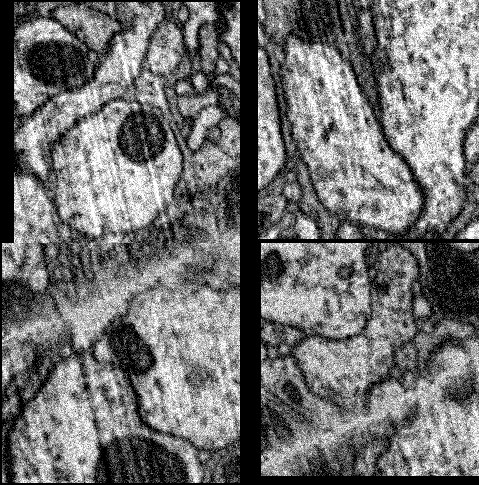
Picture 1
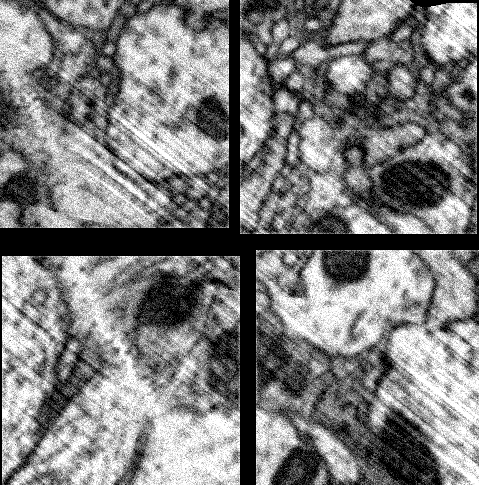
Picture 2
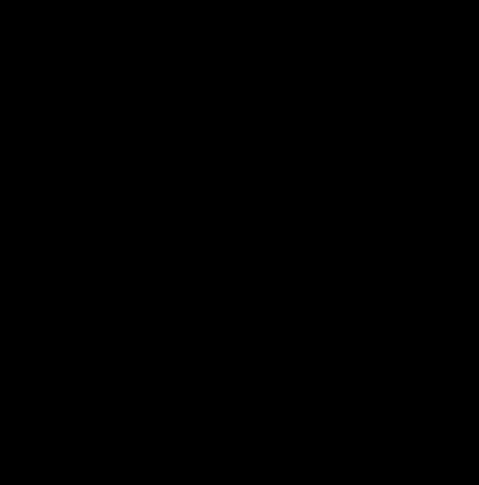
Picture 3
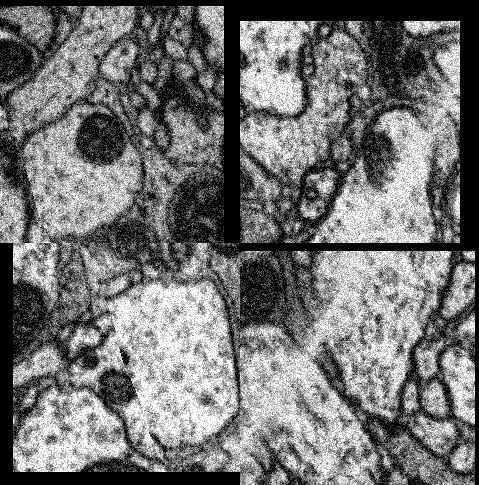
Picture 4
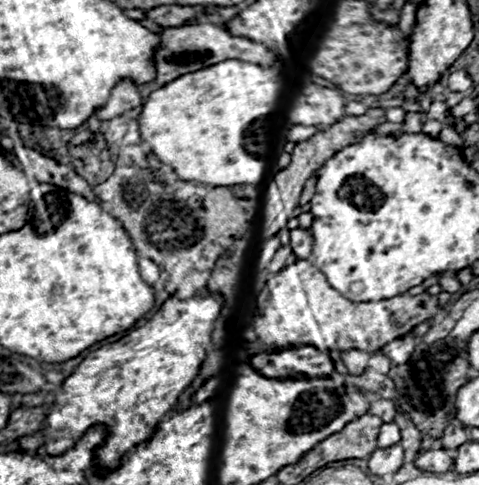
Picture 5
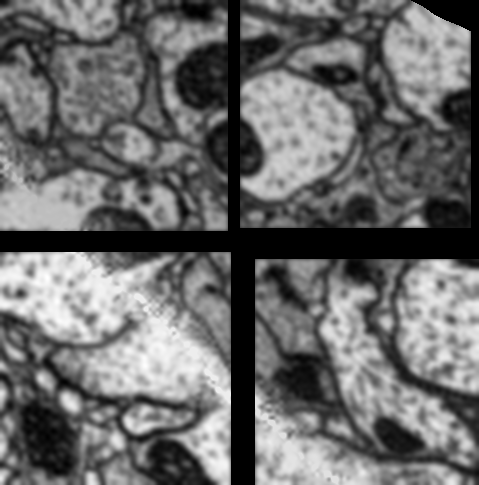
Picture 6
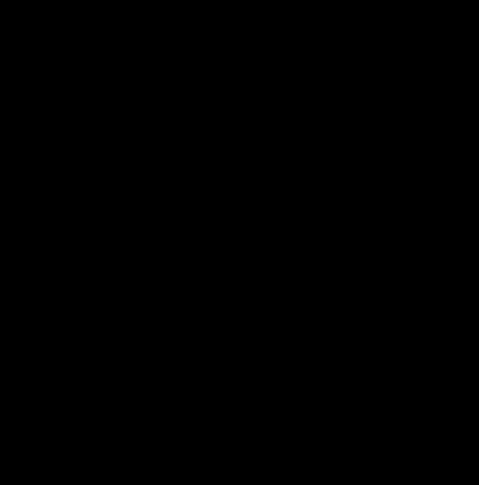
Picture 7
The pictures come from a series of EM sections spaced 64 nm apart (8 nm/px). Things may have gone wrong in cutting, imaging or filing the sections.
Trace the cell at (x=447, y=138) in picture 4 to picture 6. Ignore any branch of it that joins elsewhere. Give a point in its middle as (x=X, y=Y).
(x=126, y=484)

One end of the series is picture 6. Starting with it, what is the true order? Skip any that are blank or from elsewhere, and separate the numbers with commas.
6, 5, 2, 1, 4

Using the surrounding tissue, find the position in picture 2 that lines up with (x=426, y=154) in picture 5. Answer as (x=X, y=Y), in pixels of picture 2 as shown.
(x=245, y=61)

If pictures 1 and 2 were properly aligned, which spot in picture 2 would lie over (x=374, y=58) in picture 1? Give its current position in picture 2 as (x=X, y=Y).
(x=54, y=379)

